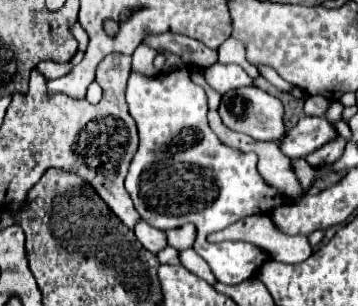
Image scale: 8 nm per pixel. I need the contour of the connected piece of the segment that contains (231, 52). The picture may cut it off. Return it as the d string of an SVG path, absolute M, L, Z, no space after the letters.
M232 37L226 39L226 41L220 45L220 49L218 49L218 61L220 61L220 63L236 63L236 65L244 67L244 71L246 71L248 75L254 75L254 79L260 77L260 71L246 61L242 43L238 43L238 41L232 39Z

